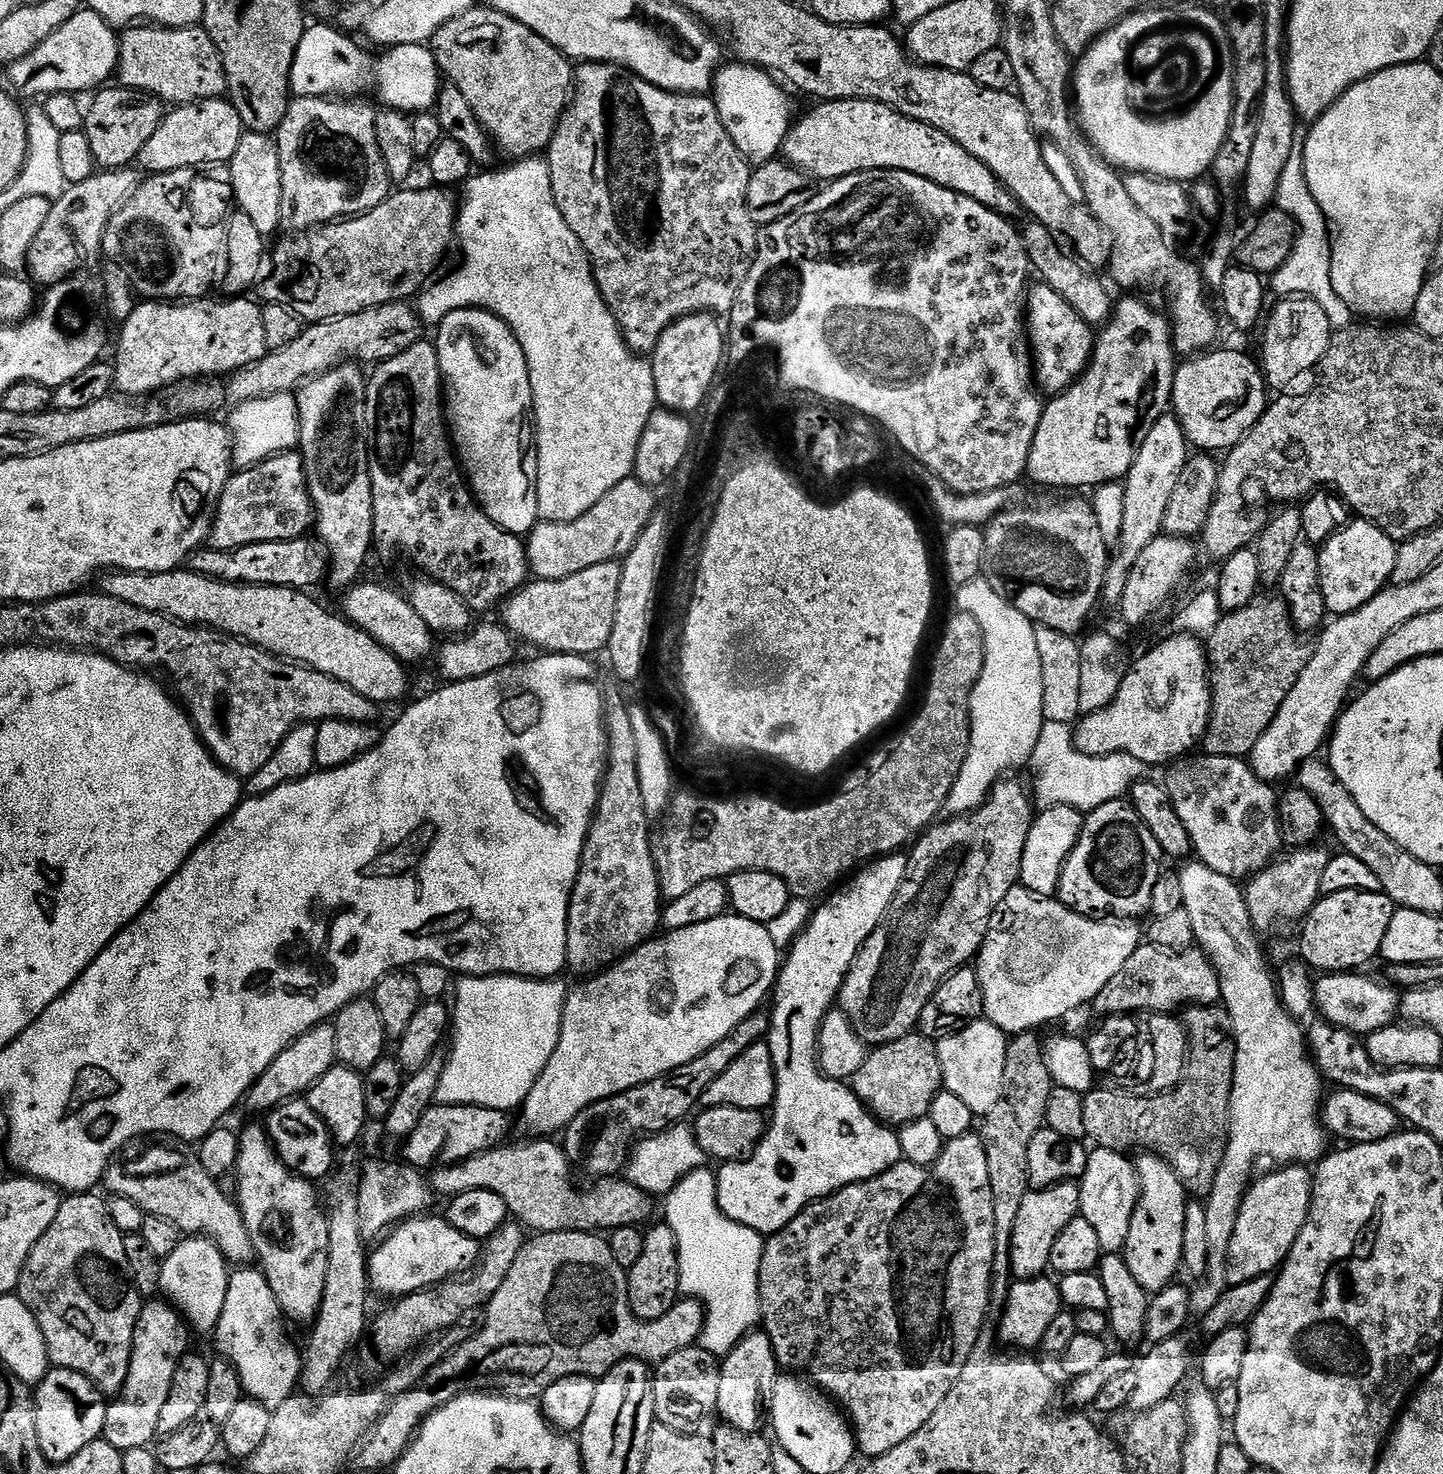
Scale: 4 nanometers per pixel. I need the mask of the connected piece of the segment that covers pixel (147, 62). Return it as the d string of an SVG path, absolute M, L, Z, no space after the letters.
M203 26L129 27L120 36L118 80L123 87L148 92L151 96L163 100L168 106L195 104L197 100L219 100L228 90L224 63L216 44Z

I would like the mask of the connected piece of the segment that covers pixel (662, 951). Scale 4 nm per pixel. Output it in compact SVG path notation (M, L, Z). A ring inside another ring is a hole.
M725 914L713 920L698 922L694 926L674 928L664 934L668 936L660 934L653 939L646 940L623 958L616 960L611 966L580 982L577 988L573 987L567 998L564 999L564 1013L560 1023L558 1046L552 1057L546 1062L544 1073L534 1082L530 1094L523 1102L522 1111L519 1113L519 1115L521 1114L520 1124L528 1131L525 1133L532 1138L555 1137L557 1134L563 1133L564 1129L568 1127L568 1123L579 1112L586 1110L586 1106L622 1094L631 1088L640 1088L646 1082L659 1076L665 1076L667 1072L678 1066L686 1066L686 1062L694 1062L694 1058L706 1054L706 1050L710 1050L710 1046L718 1046L718 1042L722 1042L722 1038L729 1036L746 1017L753 1015L759 1009L756 1007L763 1002L764 995L766 995L766 1000L769 993L773 991L782 963L782 952L776 949L776 940L768 931L769 929L765 925L735 914Z

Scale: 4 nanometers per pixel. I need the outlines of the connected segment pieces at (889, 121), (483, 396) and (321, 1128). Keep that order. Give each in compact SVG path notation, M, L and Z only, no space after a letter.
M826 100L815 106L788 129L782 156L817 181L831 182L870 170L902 170L974 198L974 202L982 202L982 206L1005 218L1021 211L1021 204L1011 190L942 130L873 100Z
M463 308L446 314L446 318L438 325L435 332L434 343L438 354L438 362L440 363L440 379L443 391L446 393L446 423L450 433L450 443L459 463L462 465L466 483L472 495L476 497L477 504L490 518L490 522L494 522L502 530L511 532L513 536L523 537L531 532L541 519L541 514L538 510L538 498L536 497L536 477L530 471L529 453L528 456L524 453L524 415L529 415L532 407L532 387L530 386L526 354L522 354L522 346L516 340L514 333L508 328L508 324L504 320L499 320L492 312L484 312L481 308Z
M307 1099L290 1100L279 1108L272 1109L267 1113L266 1120L268 1141L272 1143L272 1148L285 1166L291 1168L296 1175L313 1182L321 1182L320 1180L324 1179L327 1181L333 1175L338 1156L332 1153L332 1136L328 1133L326 1122L322 1122L322 1118L318 1118L318 1114L310 1110Z

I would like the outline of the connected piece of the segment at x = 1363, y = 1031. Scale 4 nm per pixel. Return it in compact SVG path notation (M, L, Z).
M1350 971L1321 975L1314 984L1314 1008L1329 1024L1363 1038L1397 1019L1400 996L1395 987L1360 975L1364 974Z

